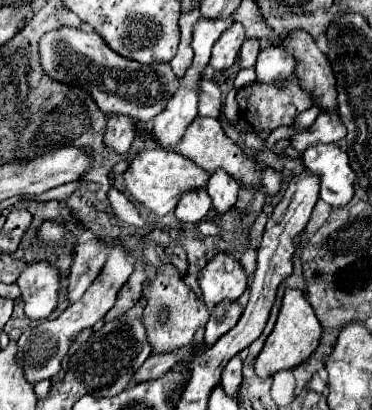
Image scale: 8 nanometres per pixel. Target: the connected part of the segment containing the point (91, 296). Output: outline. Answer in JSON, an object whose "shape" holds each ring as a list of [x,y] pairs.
{"shape":[[[117,239],[109,257],[107,257],[107,261],[105,261],[105,267],[101,269],[101,275],[89,285],[89,291],[85,291],[85,295],[77,303],[69,305],[57,319],[41,321],[39,327],[33,327],[19,337],[19,341],[17,341],[17,347],[19,347],[17,363],[23,367],[29,383],[35,385],[37,381],[51,379],[59,373],[61,359],[63,359],[63,355],[67,355],[71,339],[75,339],[81,329],[93,327],[99,319],[103,319],[103,315],[115,305],[117,293],[125,285],[125,281],[129,279],[131,273],[133,273],[133,263],[129,261],[129,251],[125,249],[123,239]]]}

